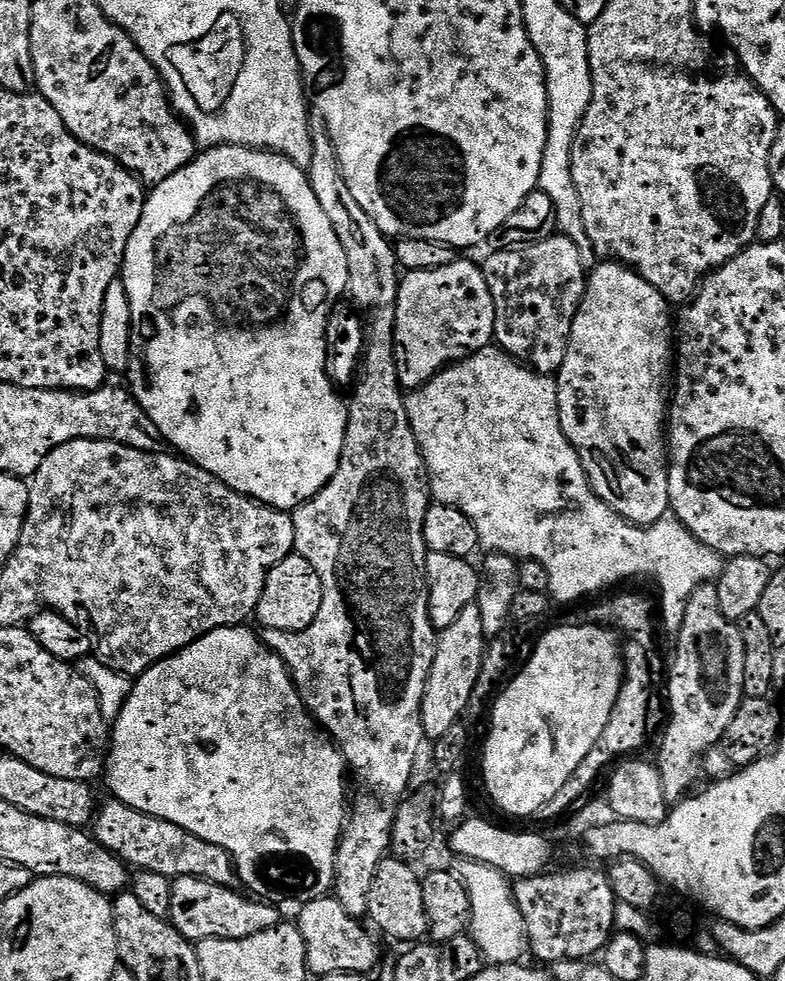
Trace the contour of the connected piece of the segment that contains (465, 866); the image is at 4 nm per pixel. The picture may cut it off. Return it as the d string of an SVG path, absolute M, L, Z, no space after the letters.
M477 860L459 861L454 871L464 881L472 903L472 922L470 935L476 943L485 961L493 964L515 964L526 952L528 935L524 929L524 919L518 910L516 900L512 897L512 884L509 877L499 872L494 866Z

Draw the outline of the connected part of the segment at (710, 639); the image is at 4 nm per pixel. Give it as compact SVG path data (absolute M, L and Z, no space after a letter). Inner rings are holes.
M715 583L702 585L692 595L688 613L674 640L676 653L668 676L668 708L672 717L668 720L658 759L668 802L683 800L697 787L696 779L702 776L701 761L715 744L717 747L723 741L734 714L738 714L738 706L746 698L746 646L742 644L739 623L728 620L718 607Z

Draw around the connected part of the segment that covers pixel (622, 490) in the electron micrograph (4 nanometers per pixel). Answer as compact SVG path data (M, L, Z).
M600 262L591 269L586 276L584 297L580 303L578 314L574 318L574 326L570 330L566 358L562 362L558 373L558 414L560 425L578 458L582 462L584 472L588 476L590 486L596 491L596 496L602 498L622 518L626 518L631 524L647 526L656 524L665 519L670 512L668 498L668 462L669 455L666 447L666 392L664 387L670 384L670 365L674 360L674 316L670 313L668 299L660 293L646 278L637 274L635 268L619 262Z

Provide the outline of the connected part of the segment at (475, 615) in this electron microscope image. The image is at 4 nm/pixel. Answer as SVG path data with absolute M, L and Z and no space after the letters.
M474 603L466 606L466 610L462 610L462 614L458 614L458 618L454 618L454 622L450 622L450 626L439 633L436 642L436 657L428 674L420 715L424 735L429 741L440 740L446 730L450 730L450 726L461 723L463 716L460 715L469 711L470 694L474 694L485 651L482 614Z

